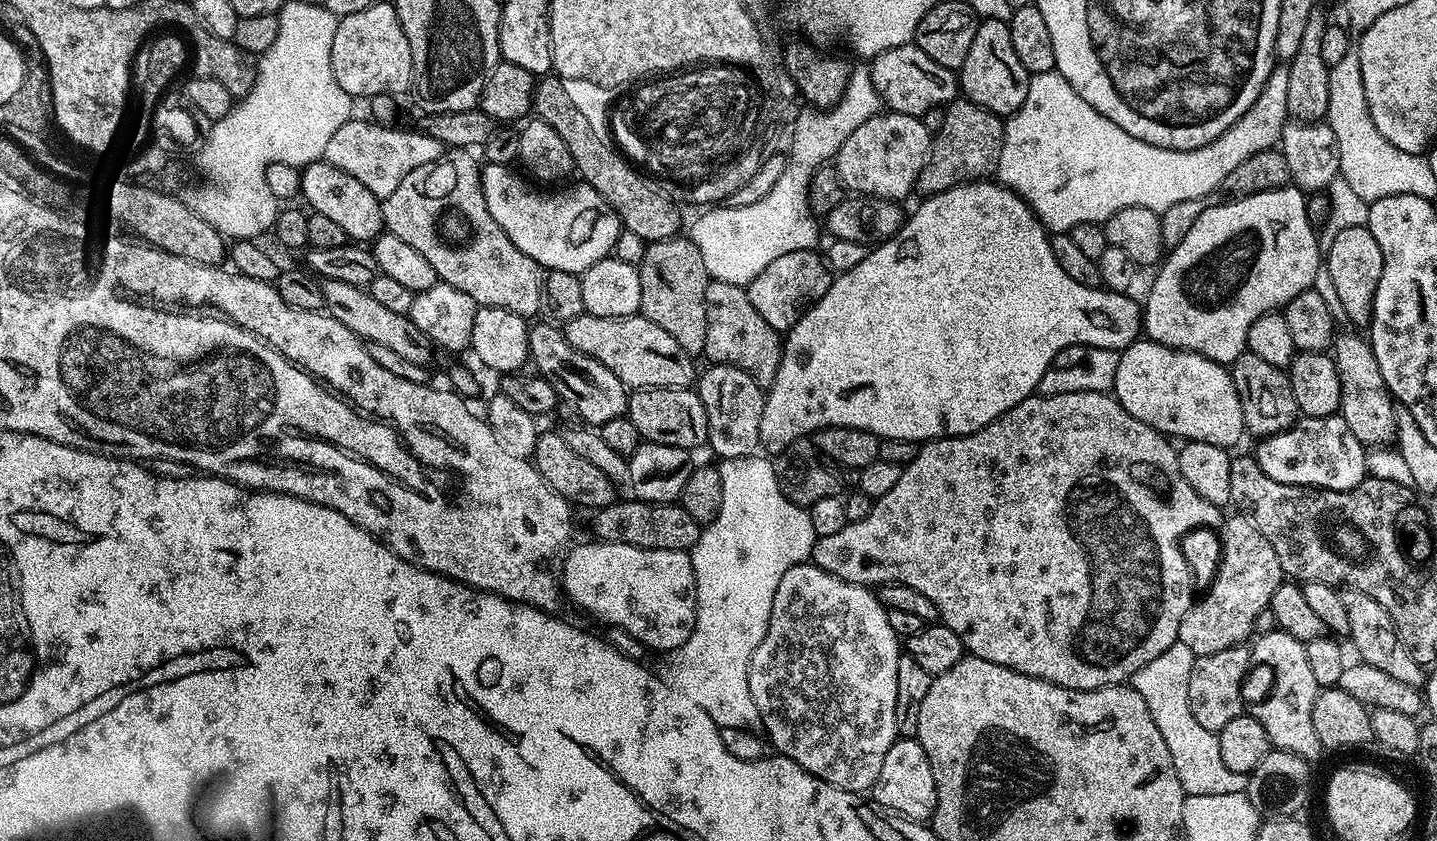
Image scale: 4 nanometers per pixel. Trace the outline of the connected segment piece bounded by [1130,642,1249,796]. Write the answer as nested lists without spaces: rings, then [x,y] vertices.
[[[1182,643],[1171,644],[1154,662],[1146,662],[1142,670],[1138,670],[1131,678],[1131,687],[1142,694],[1150,714],[1154,718],[1154,726],[1166,738],[1166,750],[1170,750],[1170,758],[1174,758],[1174,770],[1178,770],[1178,780],[1182,782],[1185,793],[1190,796],[1198,794],[1238,794],[1244,792],[1248,786],[1249,773],[1235,772],[1222,762],[1222,750],[1218,750],[1218,735],[1215,732],[1206,730],[1206,726],[1198,723],[1194,718],[1194,710],[1190,710],[1190,670],[1196,661],[1196,655],[1190,650],[1190,646]]]

